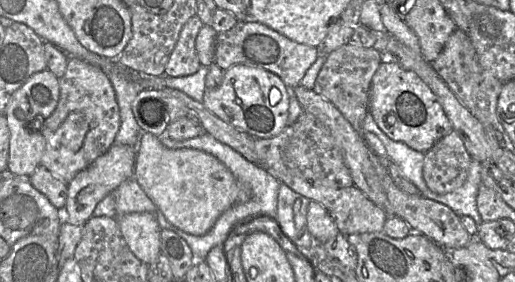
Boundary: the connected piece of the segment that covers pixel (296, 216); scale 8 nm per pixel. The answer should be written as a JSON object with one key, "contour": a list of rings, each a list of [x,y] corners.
{"contour":[[[280,183],[277,199],[276,221],[283,233],[305,256],[314,239],[307,229],[307,208],[311,200],[285,183]]]}

